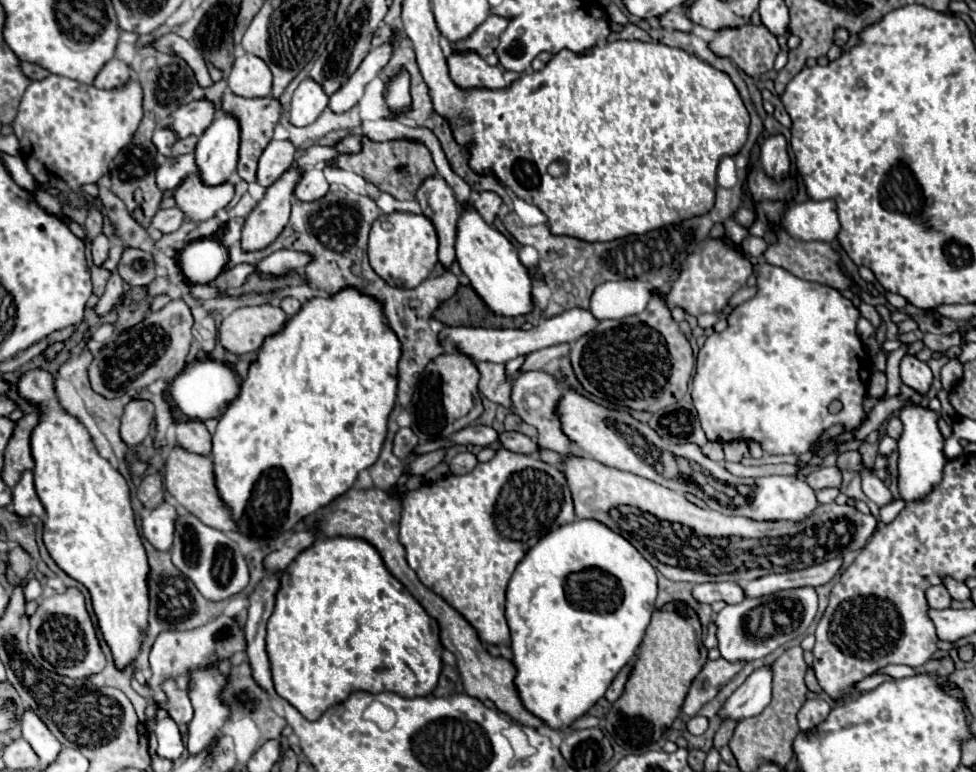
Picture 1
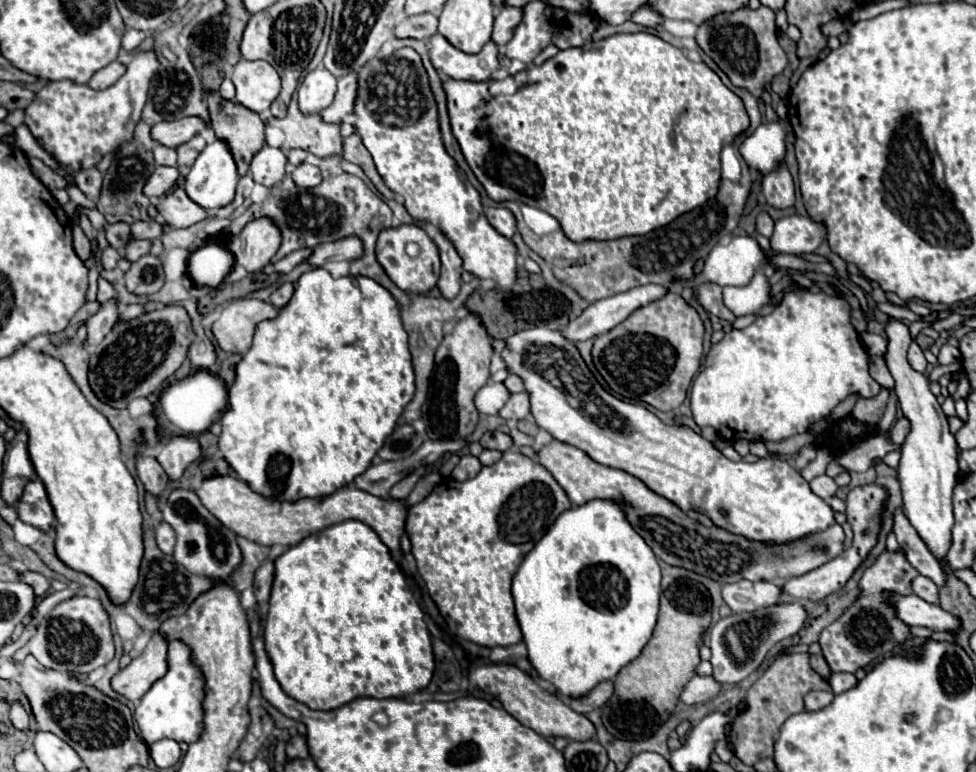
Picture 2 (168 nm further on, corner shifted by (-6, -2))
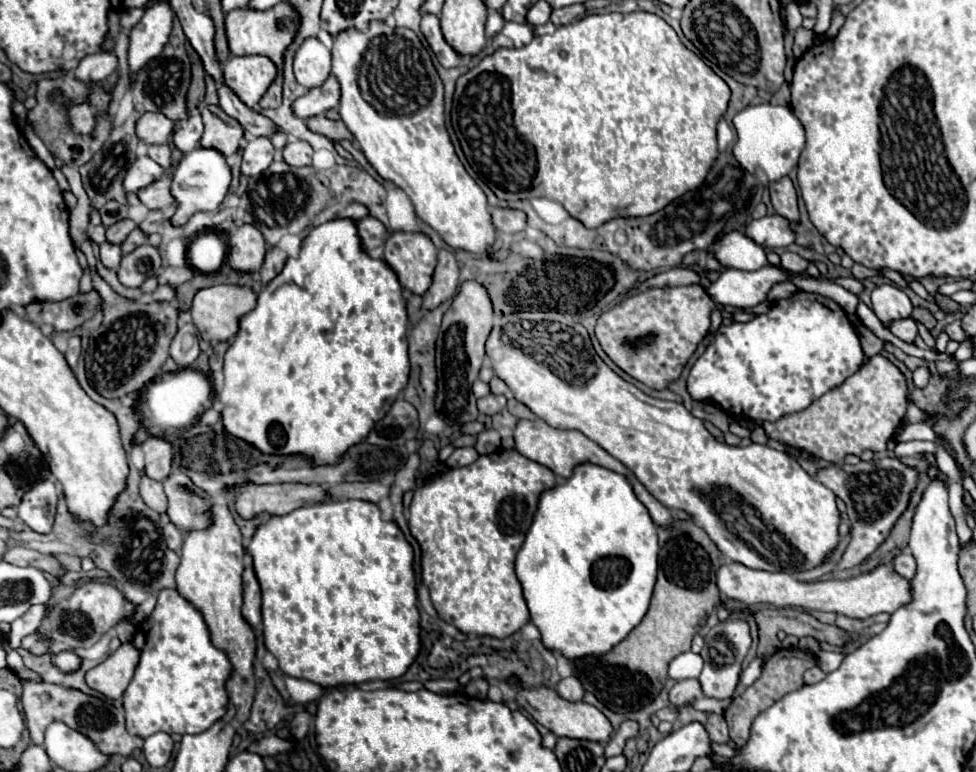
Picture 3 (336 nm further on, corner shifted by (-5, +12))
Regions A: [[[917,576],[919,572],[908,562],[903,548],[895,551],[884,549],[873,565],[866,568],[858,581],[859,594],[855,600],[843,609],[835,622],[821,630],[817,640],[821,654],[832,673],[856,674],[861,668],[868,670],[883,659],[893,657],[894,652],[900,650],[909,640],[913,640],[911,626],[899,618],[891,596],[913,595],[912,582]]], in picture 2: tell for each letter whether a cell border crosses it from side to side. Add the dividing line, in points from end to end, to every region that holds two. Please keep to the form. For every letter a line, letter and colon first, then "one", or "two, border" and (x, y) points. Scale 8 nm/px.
A: one

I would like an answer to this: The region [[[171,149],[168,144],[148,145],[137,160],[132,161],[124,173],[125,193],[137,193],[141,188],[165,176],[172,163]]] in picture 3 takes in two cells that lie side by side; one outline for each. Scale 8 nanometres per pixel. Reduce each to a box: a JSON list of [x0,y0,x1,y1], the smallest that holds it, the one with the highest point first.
[[144,144,172,173],[123,153,165,193]]

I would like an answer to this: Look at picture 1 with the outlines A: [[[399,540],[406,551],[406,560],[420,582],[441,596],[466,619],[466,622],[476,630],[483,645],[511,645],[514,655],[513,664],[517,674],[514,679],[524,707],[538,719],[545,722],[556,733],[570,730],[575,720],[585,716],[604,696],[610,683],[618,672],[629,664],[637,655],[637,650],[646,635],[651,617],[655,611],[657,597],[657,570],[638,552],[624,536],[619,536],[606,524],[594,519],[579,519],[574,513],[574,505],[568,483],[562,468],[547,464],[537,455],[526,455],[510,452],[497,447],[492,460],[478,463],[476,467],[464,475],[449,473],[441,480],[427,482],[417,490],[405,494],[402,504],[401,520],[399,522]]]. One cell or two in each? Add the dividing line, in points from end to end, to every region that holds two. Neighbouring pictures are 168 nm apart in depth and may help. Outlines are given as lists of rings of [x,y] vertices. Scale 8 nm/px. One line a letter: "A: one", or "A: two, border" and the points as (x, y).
A: two, border (577, 518), (548, 531), (523, 556), (509, 577), (504, 594), (504, 614), (510, 643)

